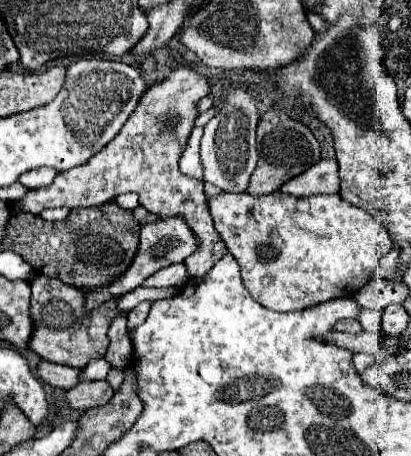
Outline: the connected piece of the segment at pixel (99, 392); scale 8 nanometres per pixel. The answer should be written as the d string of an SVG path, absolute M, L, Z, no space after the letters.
M96 380L96 382L80 382L76 388L68 390L66 402L68 406L76 410L90 410L96 406L104 406L112 400L114 390L110 382L106 380Z

